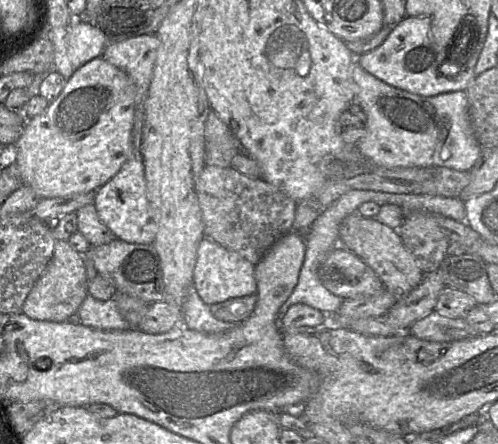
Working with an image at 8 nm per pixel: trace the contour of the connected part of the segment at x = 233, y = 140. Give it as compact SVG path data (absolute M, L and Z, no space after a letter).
M211 110L205 122L205 164L232 167L240 142L229 127Z

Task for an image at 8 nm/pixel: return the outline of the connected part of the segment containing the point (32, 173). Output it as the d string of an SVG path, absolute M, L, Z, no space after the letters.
M102 56L76 70L59 96L45 111L26 119L24 131L13 146L13 159L21 179L40 199L96 192L113 178L132 156L135 117L135 86L130 77Z

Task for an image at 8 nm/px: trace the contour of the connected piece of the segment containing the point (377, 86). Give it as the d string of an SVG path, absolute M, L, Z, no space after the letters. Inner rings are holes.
M355 59L353 79L358 87L357 99L367 117L365 135L357 146L362 154L386 168L446 167L469 171L478 161L482 147L477 141L469 116L467 91L421 96L393 87L366 72Z

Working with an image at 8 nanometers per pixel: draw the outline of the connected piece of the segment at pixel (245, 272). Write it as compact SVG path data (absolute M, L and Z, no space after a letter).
M204 237L197 247L193 287L201 300L208 306L229 299L255 294L257 292L255 266L238 253L226 249L211 239Z

